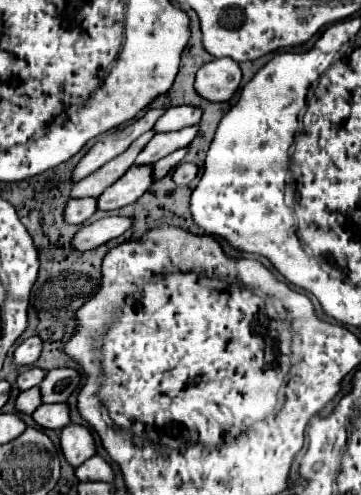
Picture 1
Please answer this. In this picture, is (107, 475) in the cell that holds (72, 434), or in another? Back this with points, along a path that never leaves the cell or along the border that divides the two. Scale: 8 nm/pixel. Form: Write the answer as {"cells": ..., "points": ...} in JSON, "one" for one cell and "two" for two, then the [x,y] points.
{"cells":"two","points":[[75,468],[79,467],[81,463],[84,463],[85,461],[87,461],[87,459],[90,459],[91,457],[93,457],[93,455],[96,454]]}

